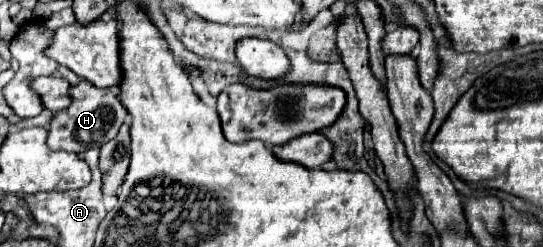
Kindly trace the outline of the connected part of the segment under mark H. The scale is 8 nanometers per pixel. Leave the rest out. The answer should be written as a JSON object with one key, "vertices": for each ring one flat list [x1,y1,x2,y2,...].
{"vertices":[[82,80,80,84,70,88,70,106,62,112,56,112,50,120,50,128,48,128,48,140,46,144,54,150,66,150,66,152,74,152,78,156,82,156,86,150,90,150,90,146,102,146,108,140,112,140,124,118,126,118,126,110,122,108,120,100,116,96,112,96,112,90,102,90,102,88,94,88,94,84]]}

